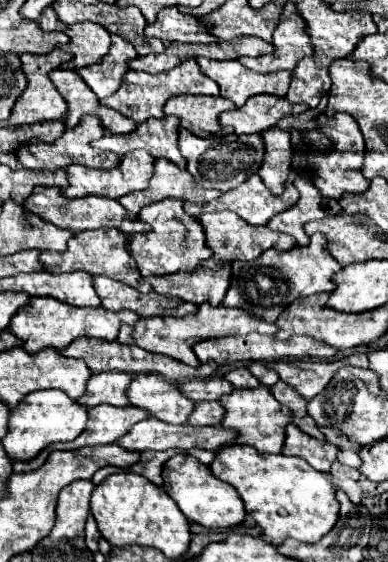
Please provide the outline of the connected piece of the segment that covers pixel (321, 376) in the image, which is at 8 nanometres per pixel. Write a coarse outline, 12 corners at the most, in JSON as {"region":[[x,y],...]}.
{"region":[[271,361],[265,365],[309,401],[347,363],[339,361]]}

